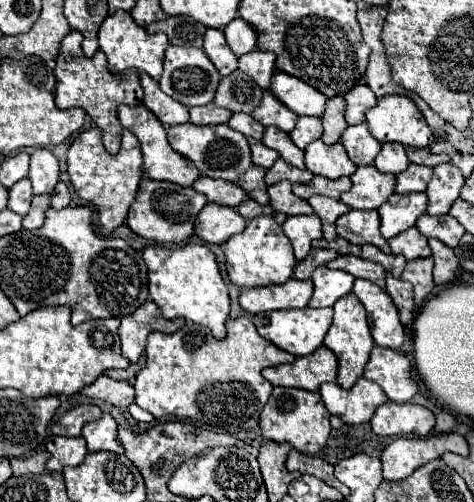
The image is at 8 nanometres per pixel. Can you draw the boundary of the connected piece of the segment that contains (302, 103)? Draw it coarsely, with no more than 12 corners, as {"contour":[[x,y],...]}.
{"contour":[[278,71],[270,91],[296,115],[322,117],[326,97]]}

